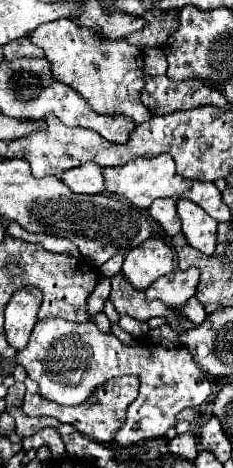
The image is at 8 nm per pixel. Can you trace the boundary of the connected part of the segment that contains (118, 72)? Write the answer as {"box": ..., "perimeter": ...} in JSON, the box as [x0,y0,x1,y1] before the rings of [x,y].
{"box":[30,18,152,124],"perimeter":[[[62,18],[56,22],[48,22],[38,26],[30,40],[44,48],[48,62],[52,64],[52,74],[56,80],[72,86],[82,98],[100,114],[126,116],[132,122],[142,124],[152,118],[152,112],[144,108],[140,102],[140,94],[144,90],[146,74],[144,74],[144,58],[142,52],[120,40],[120,42],[100,42],[100,38],[92,38],[92,30],[80,30],[72,20]]]}

